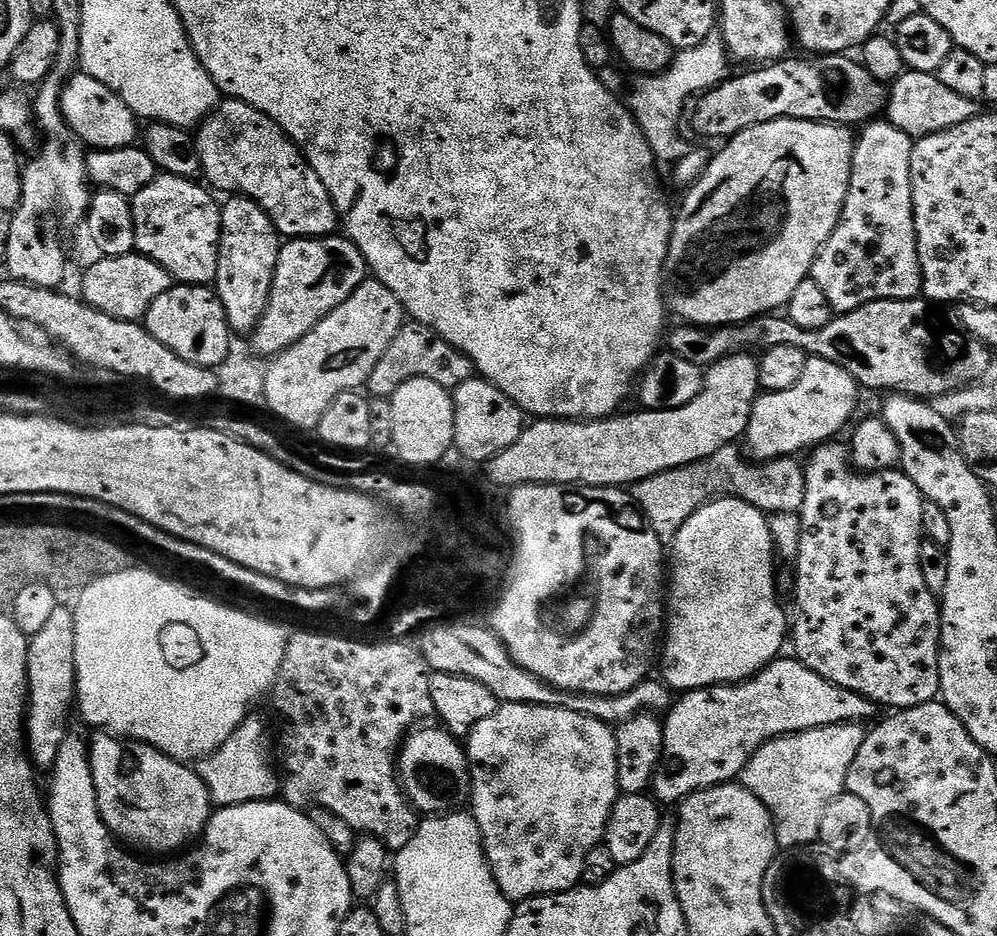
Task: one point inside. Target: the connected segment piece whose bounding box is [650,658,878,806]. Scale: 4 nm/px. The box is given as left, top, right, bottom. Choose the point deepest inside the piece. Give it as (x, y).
(710, 733)

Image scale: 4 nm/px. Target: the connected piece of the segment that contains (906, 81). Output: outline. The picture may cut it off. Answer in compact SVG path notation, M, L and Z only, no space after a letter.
M906 70L888 88L887 123L913 138L932 136L935 132L945 132L962 122L970 122L981 115L980 100L971 100L957 94L945 86L935 72L914 72Z

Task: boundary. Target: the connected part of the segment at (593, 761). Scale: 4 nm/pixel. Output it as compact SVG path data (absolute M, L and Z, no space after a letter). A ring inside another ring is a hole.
M501 703L494 710L494 714L490 714L490 718L482 718L482 722L474 726L474 730L466 737L466 751L468 773L472 779L470 814L478 822L478 830L484 843L484 856L505 898L519 902L535 896L553 896L555 892L569 892L577 887L582 881L582 866L586 854L590 854L590 850L601 847L610 810L622 794L618 786L618 750L615 731L602 721L590 718L586 714L578 714L574 710L537 704Z

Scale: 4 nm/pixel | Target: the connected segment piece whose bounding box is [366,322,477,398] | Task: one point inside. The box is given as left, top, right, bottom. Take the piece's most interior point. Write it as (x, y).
(417, 351)

